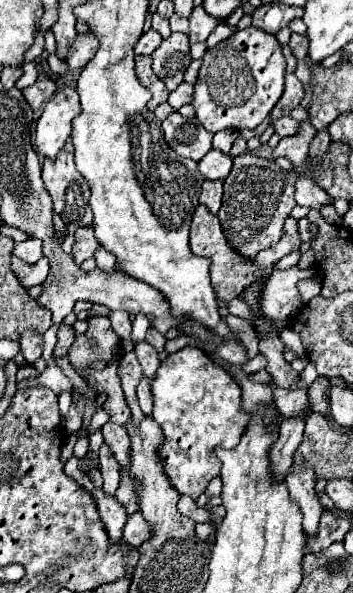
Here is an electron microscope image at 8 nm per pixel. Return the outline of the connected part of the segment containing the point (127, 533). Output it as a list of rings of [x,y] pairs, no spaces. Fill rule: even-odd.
[[[135,511],[133,515],[129,515],[129,521],[123,529],[123,541],[131,547],[139,547],[141,543],[145,543],[145,539],[149,539],[149,535],[151,535],[149,523],[141,515],[141,511]]]

